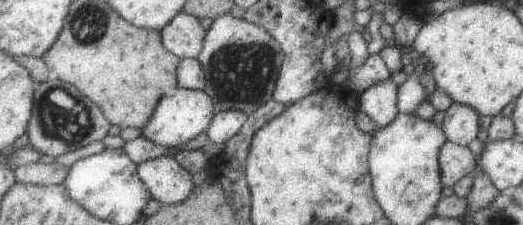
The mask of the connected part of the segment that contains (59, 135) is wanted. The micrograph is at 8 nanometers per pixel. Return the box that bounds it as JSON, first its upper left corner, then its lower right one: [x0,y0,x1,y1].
[27,76,112,158]

